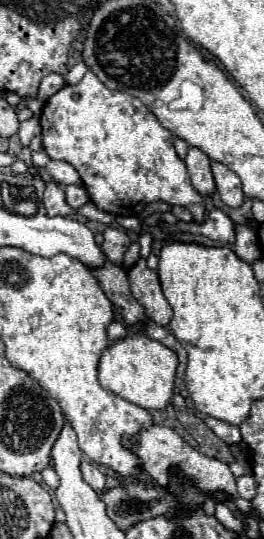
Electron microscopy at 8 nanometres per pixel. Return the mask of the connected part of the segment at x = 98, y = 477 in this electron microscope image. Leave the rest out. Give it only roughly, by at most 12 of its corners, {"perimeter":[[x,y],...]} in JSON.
{"perimeter":[[82,461],[84,481],[94,491],[104,491],[104,475],[92,461]]}

